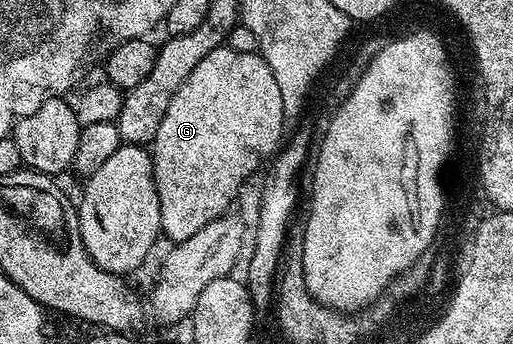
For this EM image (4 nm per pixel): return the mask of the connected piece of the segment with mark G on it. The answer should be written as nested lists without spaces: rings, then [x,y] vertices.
[[[226,45],[206,53],[206,57],[194,65],[194,73],[182,81],[182,89],[174,93],[174,101],[170,101],[170,109],[166,109],[166,117],[162,117],[162,125],[158,125],[158,133],[150,144],[161,232],[169,235],[173,244],[178,244],[194,237],[198,229],[225,214],[235,201],[240,186],[256,170],[261,170],[260,158],[276,155],[285,138],[284,126],[282,89],[278,89],[270,65],[266,65],[259,53],[238,53]]]

